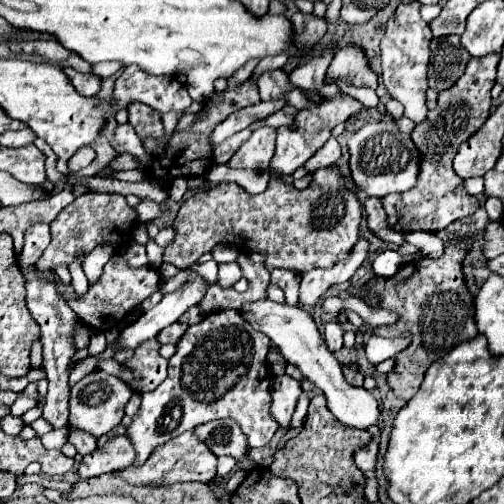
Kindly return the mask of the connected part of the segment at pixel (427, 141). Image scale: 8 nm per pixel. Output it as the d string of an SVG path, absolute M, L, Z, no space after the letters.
M487 54L481 58L471 58L463 78L451 90L443 90L437 98L437 108L429 112L427 122L417 124L411 138L419 150L423 150L423 170L419 172L419 182L401 194L389 194L383 198L383 206L387 210L389 226L397 232L437 232L447 228L451 222L463 216L471 216L479 208L479 200L475 196L467 196L463 190L463 180L453 170L453 158L457 148L465 138L475 132L491 108L491 88L495 84L495 70L499 64L499 54Z

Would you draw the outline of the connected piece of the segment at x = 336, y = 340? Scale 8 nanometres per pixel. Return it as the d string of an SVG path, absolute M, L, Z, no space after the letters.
M327 322L325 330L323 330L323 338L325 344L329 348L329 352L337 352L343 348L343 328L339 322Z

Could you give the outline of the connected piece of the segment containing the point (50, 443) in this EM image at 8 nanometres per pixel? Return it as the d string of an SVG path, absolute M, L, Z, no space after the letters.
M59 428L59 430L51 430L49 434L45 434L41 438L41 442L43 442L45 448L57 448L57 450L61 450L65 446L65 442L67 442L67 436L69 436L67 428Z

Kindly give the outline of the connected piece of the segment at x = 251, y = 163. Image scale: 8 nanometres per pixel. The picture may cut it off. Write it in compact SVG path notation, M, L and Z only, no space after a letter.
M263 126L255 130L253 138L249 138L235 156L227 162L229 168L251 168L251 170L269 170L271 158L275 154L275 128Z

